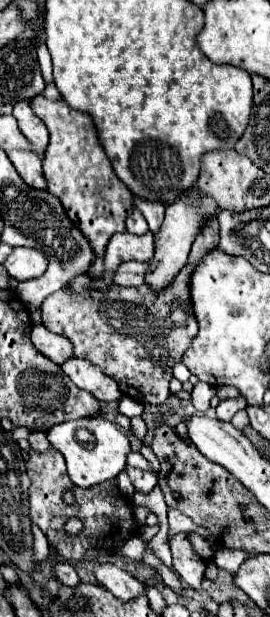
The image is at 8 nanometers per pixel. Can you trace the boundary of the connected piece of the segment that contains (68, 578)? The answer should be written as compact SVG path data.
M57 562L55 566L53 566L53 572L55 572L55 576L57 576L57 580L63 584L63 586L77 586L81 580L79 580L79 576L77 576L77 572L75 572L75 568L73 566L69 566L69 564L61 564L61 562Z

